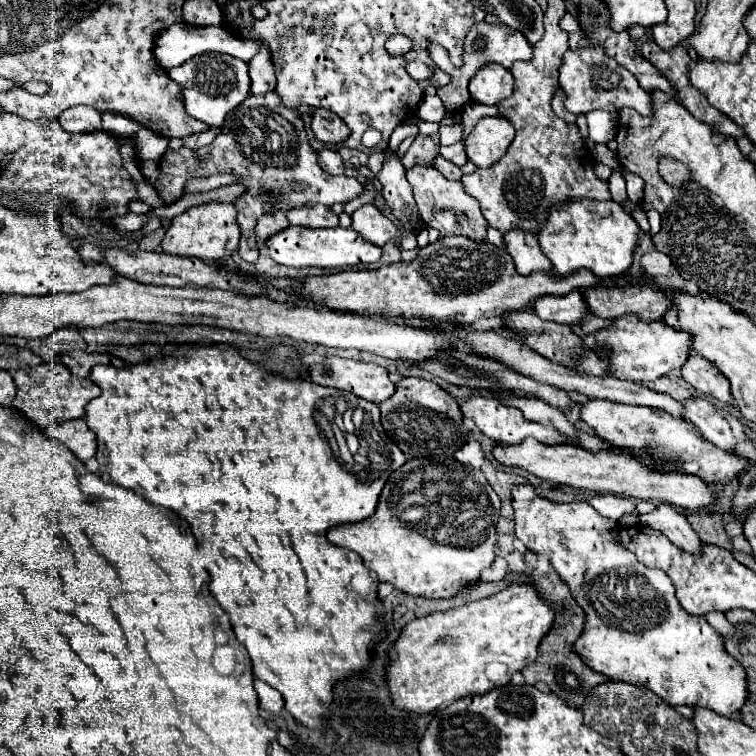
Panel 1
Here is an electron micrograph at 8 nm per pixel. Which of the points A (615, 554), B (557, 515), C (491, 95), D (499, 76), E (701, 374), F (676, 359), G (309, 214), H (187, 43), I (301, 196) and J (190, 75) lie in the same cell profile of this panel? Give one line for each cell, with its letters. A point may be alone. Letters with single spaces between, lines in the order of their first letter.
A B
C D
E
F
G
H
I
J

